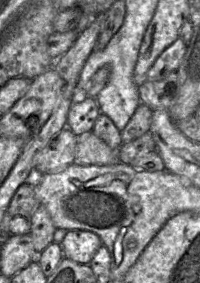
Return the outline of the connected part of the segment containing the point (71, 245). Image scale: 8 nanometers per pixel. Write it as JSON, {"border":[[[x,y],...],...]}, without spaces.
{"border":[[[69,230],[60,244],[64,258],[85,265],[90,264],[102,245],[98,235],[86,230]]]}

